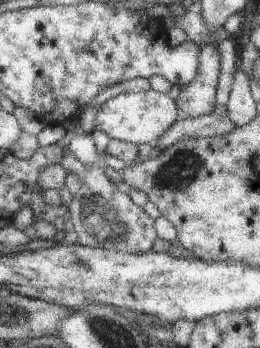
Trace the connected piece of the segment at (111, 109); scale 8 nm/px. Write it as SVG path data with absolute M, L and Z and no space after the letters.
M151 89L136 94L120 94L101 105L95 116L95 130L105 132L111 139L123 140L137 147L142 144L151 146L175 122L177 118L175 104L165 96L165 93L158 93Z

